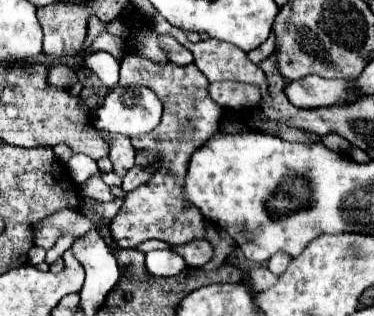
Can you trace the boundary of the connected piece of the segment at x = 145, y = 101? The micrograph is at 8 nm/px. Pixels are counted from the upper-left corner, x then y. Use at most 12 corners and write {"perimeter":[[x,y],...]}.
{"perimeter":[[114,87],[94,127],[126,137],[152,131],[162,103],[148,87]]}

